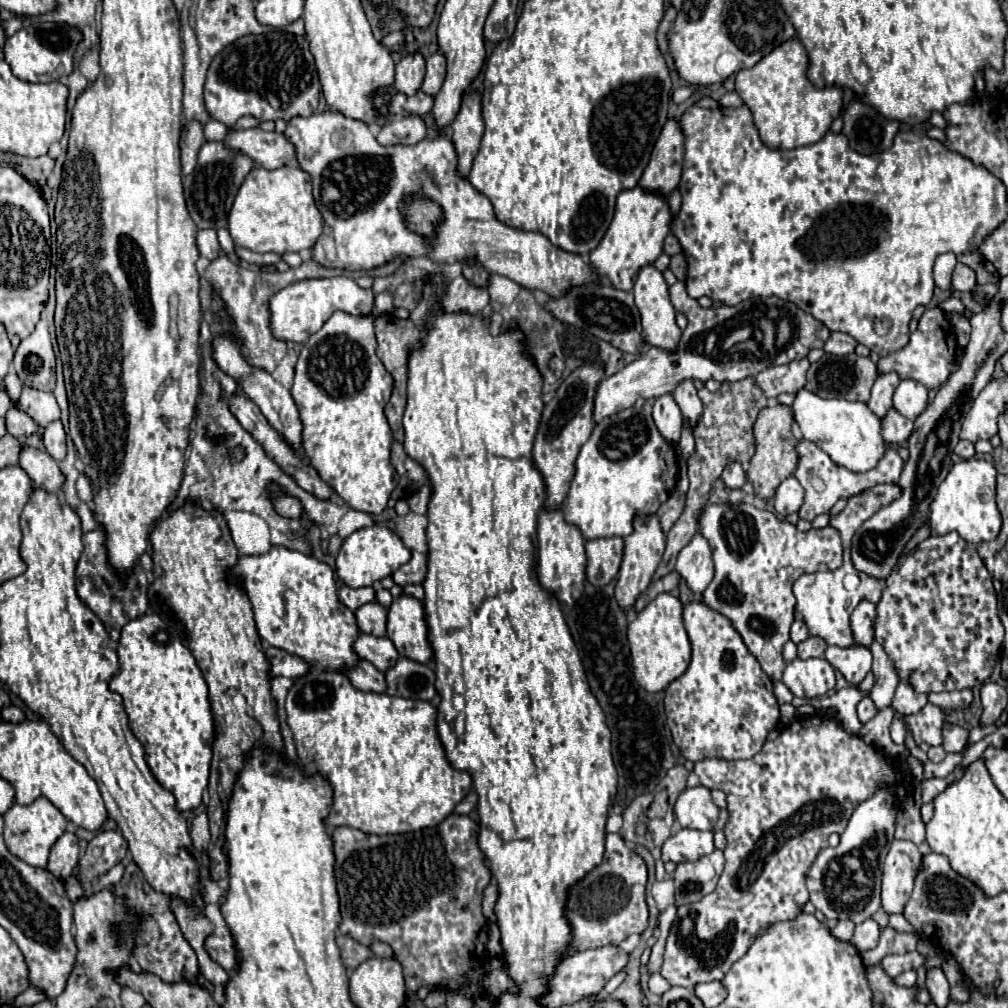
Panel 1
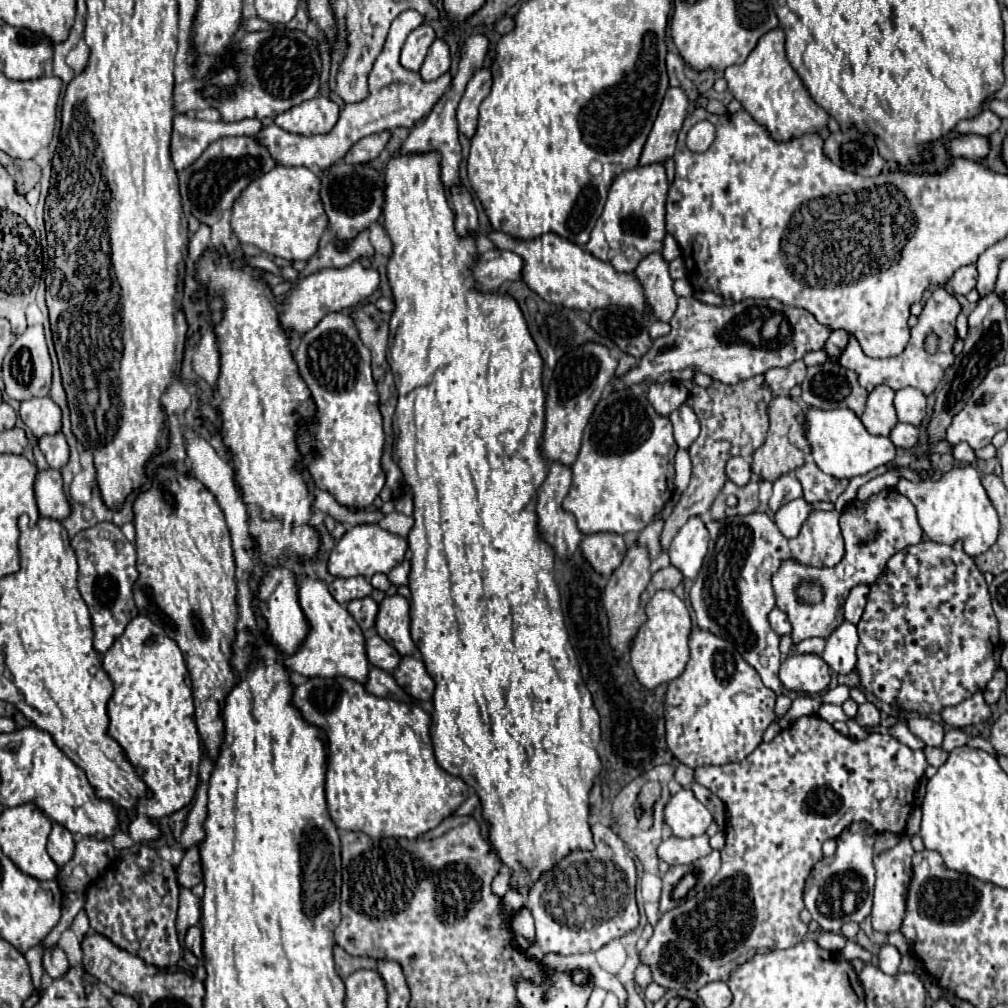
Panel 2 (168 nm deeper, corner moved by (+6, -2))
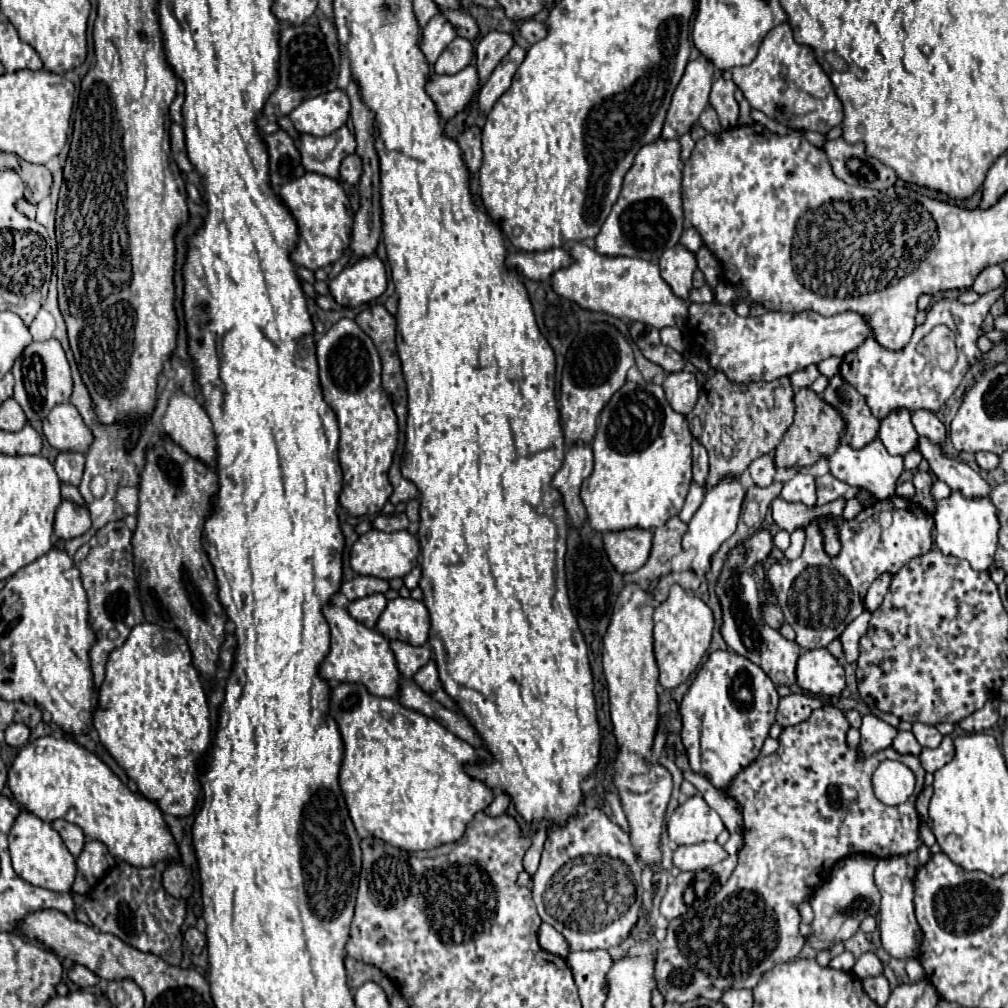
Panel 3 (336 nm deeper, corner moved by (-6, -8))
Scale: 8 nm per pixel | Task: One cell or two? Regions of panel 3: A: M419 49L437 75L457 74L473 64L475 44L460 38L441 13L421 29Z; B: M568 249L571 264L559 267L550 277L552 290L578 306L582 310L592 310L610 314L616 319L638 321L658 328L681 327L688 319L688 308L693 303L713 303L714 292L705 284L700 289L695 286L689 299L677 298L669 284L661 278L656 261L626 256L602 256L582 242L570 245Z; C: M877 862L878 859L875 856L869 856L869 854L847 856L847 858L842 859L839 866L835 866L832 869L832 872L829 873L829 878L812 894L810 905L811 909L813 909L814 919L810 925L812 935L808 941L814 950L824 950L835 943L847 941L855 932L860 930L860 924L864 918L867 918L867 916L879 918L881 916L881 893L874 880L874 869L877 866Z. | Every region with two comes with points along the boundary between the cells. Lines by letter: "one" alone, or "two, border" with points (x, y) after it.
A: two, border (456, 35), (442, 50), (431, 68)
B: one
C: one

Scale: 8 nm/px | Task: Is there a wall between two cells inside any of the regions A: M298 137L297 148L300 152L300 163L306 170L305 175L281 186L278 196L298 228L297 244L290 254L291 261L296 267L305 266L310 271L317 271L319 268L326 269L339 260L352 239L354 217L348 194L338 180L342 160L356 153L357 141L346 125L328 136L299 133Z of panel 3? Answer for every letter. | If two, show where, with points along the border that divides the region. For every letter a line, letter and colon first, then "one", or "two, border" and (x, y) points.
A: two, border (306, 171), (314, 171), (338, 179)

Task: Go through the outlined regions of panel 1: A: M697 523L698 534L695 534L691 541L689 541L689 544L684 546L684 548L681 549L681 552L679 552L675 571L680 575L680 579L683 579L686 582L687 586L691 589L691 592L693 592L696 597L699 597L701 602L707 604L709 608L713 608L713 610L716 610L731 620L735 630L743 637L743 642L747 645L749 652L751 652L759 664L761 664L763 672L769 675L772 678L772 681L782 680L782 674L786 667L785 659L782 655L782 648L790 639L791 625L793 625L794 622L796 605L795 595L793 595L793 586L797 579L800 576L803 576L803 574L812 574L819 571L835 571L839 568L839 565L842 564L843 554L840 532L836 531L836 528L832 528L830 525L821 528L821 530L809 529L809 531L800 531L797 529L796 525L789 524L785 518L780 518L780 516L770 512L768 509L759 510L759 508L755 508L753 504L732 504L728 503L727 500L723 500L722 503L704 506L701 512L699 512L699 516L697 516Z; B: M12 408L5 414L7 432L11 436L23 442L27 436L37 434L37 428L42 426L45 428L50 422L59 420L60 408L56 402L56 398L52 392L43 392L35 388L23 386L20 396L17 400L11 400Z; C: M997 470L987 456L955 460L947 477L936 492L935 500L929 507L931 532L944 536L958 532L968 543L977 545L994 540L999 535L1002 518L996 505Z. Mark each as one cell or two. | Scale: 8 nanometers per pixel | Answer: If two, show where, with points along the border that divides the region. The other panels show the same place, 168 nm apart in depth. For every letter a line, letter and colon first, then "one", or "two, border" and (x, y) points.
A: two, border (698, 533), (710, 548), (713, 576), (702, 593), (697, 596)
B: two, border (12, 407), (24, 411), (38, 426)
C: one

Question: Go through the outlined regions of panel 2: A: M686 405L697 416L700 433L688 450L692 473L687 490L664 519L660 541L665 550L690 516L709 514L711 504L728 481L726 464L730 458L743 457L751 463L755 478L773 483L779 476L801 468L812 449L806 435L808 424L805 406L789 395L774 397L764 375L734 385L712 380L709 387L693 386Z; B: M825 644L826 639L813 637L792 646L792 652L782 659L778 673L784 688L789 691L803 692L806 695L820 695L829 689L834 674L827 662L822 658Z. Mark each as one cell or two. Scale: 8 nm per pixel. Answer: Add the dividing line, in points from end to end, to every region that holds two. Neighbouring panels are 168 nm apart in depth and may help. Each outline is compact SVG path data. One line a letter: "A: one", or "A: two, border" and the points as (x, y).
A: two, border (773, 396), (767, 408), (768, 430), (764, 442), (752, 454), (751, 463)
B: two, border (792, 651), (816, 653), (821, 656)

